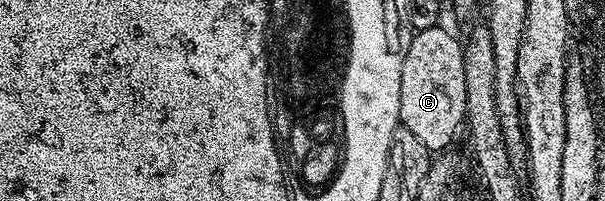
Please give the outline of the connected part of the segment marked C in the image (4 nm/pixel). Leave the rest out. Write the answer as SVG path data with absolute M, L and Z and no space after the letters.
M439 25L437 27L429 27L423 31L414 31L411 34L406 44L406 56L404 57L404 65L400 69L400 117L399 124L408 129L408 133L412 133L431 151L431 153L442 153L447 150L446 147L458 135L458 127L463 126L466 118L466 94L464 93L464 57L462 56L462 43L450 31L445 31L445 26Z

